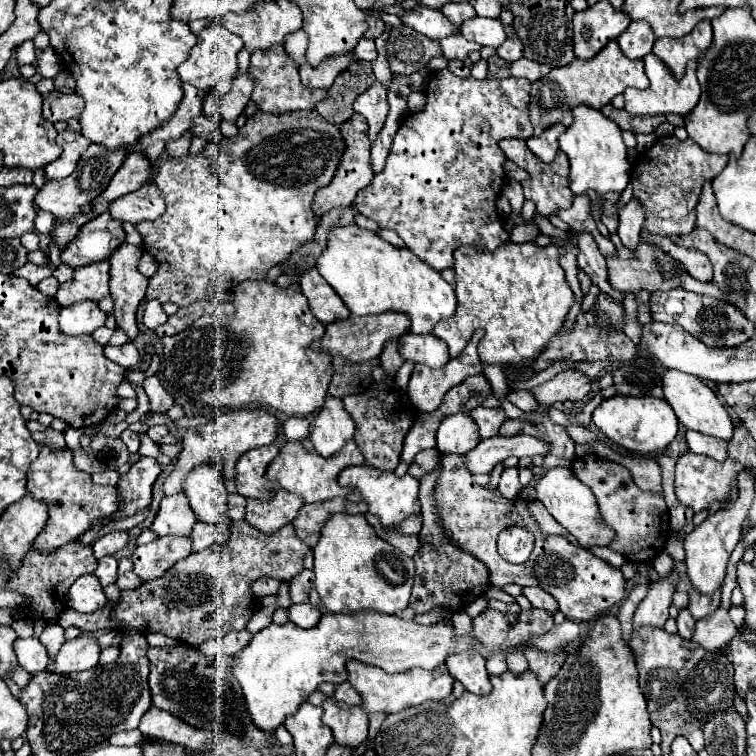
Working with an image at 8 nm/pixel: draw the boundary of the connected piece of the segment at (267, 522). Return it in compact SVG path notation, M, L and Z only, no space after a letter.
M281 489L271 501L265 501L265 503L247 499L245 521L249 525L257 527L257 531L261 531L265 535L273 535L283 525L291 523L303 505L305 503L299 501L299 495Z

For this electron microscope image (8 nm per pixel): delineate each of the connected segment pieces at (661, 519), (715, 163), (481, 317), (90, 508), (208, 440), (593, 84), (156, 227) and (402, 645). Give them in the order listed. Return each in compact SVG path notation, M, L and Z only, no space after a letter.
M599 455L577 457L573 461L573 473L581 483L591 487L591 491L597 497L603 521L615 529L617 537L611 543L611 549L619 551L633 563L653 561L657 555L665 551L665 543L669 539L669 517L661 495L641 491L633 483L627 467Z
M673 135L661 137L633 167L633 197L647 203L647 231L659 235L687 235L695 227L697 195L705 179L719 175L725 165L727 155L707 153L693 139L679 141Z
M503 243L497 251L479 251L473 247L457 249L455 255L455 295L457 311L449 321L437 323L433 335L449 345L449 355L455 357L463 351L475 329L485 329L485 337L479 341L479 357L483 363L501 367L523 367L529 365L547 345L547 341L563 327L569 309L575 303L573 291L565 281L565 271L559 265L563 249L557 245L539 247L531 243Z
M41 447L37 461L33 461L27 471L27 491L35 499L47 503L47 507L49 507L49 517L47 517L45 529L33 541L33 547L39 553L53 553L59 547L79 539L95 523L105 521L113 513L117 513L119 505L121 505L117 487L93 485L91 475L75 469L73 455L69 449L59 449L53 453L47 447Z
M239 409L239 411L229 411L221 413L219 417L215 417L211 423L207 425L199 425L199 427L191 427L187 429L187 433L183 435L183 451L179 455L179 459L175 461L173 471L169 473L169 477L163 483L163 491L165 495L175 495L183 491L183 479L185 475L199 463L203 461L215 461L215 459L223 459L223 475L227 479L235 477L235 463L237 459L255 447L263 447L263 445L271 445L277 439L277 417L271 415L269 411L263 409Z
M613 39L607 43L595 57L591 59L575 59L567 67L557 67L551 69L549 75L543 79L535 81L531 85L531 105L529 105L529 115L531 123L535 127L535 135L541 135L549 125L553 123L563 123L571 125L571 109L579 103L585 103L589 107L601 109L603 105L611 103L611 99L619 93L623 93L627 87L637 87L637 89L647 89L649 79L643 71L643 61L641 59L627 59L617 41Z
M257 111L235 137L217 143L213 157L211 145L199 155L169 155L155 177L155 185L161 189L167 209L157 221L135 225L137 233L143 237L143 249L159 263L157 273L149 279L145 299L183 307L209 297L213 291L229 292L231 285L235 287L245 279L265 277L271 267L279 265L295 249L313 239L313 195L319 187L329 185L343 151L345 143L339 127L327 123L317 111L291 111L283 115Z
M325 613L311 629L295 627L291 621L285 625L271 623L235 657L233 673L241 683L253 723L263 731L273 733L321 683L343 683L347 679L347 659L357 659L361 663L381 667L387 673L395 673L411 667L435 669L445 663L445 657L451 651L465 649L477 649L483 657L489 657L475 637L453 639L453 625L417 625L415 621L403 621L395 615L381 613Z

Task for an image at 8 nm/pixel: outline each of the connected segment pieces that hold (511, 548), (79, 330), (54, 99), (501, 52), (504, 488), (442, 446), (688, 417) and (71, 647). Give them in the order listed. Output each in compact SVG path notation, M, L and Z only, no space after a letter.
M505 527L497 539L499 555L509 563L525 563L533 549L533 535L525 527Z
M95 301L73 303L69 307L63 307L59 313L61 331L67 335L93 333L95 329L105 325L105 319L107 319L107 313L101 311Z
M53 91L43 101L43 117L51 123L69 121L73 117L79 117L81 111L83 111L83 99L79 99L79 95L75 95L75 93L61 95L61 93Z
M517 33L509 35L509 37L505 39L505 43L503 43L501 47L497 47L497 55L499 55L501 59L505 59L505 61L511 61L511 63L523 57L523 43L519 41Z
M507 467L501 475L499 481L499 491L503 493L503 497L507 499L515 499L521 491L521 483L519 483L519 467Z
M467 411L445 417L437 429L437 449L441 455L461 455L471 451L471 447L477 447L477 443L481 443L479 431Z
M671 369L663 377L663 393L665 393L667 403L673 407L673 411L675 411L681 425L685 425L687 429L699 431L703 435L713 435L713 437L731 441L731 437L733 437L733 421L731 421L731 417L725 411L725 407L721 405L721 401L717 399L717 395L699 377L679 373L679 371Z
M79 635L71 641L65 641L61 651L55 657L55 671L57 673L73 673L73 671L87 671L99 663L101 647L95 635Z

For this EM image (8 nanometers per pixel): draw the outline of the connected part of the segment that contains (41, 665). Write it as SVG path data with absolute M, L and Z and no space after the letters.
M15 639L13 651L17 655L19 665L25 671L29 671L31 675L43 671L47 667L47 663L49 663L47 649L43 647L43 643L39 639Z

